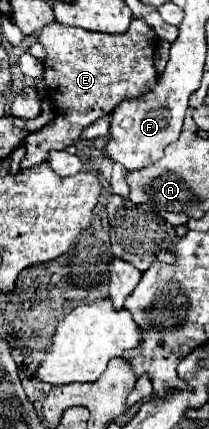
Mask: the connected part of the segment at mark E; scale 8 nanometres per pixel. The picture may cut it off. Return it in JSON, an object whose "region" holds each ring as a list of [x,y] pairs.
{"region":[[[133,19],[129,31],[123,35],[91,33],[79,27],[51,23],[43,27],[37,39],[47,49],[47,97],[55,103],[57,117],[25,139],[27,151],[21,169],[31,169],[37,163],[43,163],[51,151],[67,149],[79,139],[79,133],[85,127],[109,115],[119,101],[125,97],[137,97],[157,83],[153,57],[159,41],[145,21]]]}

